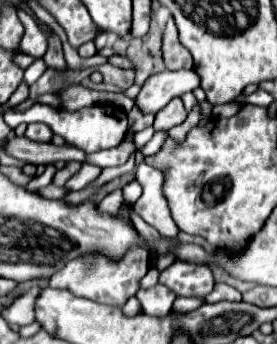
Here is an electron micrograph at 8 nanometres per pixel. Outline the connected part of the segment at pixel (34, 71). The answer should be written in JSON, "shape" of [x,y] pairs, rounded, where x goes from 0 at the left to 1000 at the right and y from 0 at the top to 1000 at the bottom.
{"shape":[[[152,169],[134,172],[119,186],[90,201],[83,230],[101,247],[112,247],[148,224],[166,201],[170,192],[159,174]]]}

